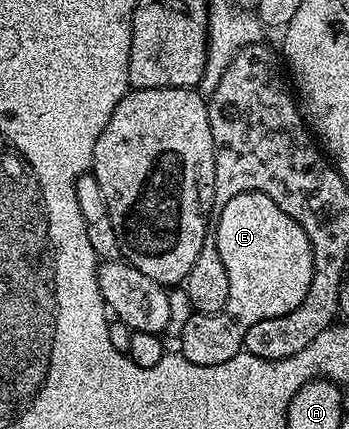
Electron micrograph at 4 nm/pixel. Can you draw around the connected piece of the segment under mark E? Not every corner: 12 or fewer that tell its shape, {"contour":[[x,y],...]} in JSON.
{"contour":[[271,197],[219,209],[229,296],[193,313],[179,354],[223,365],[247,329],[307,297],[307,233]]}

